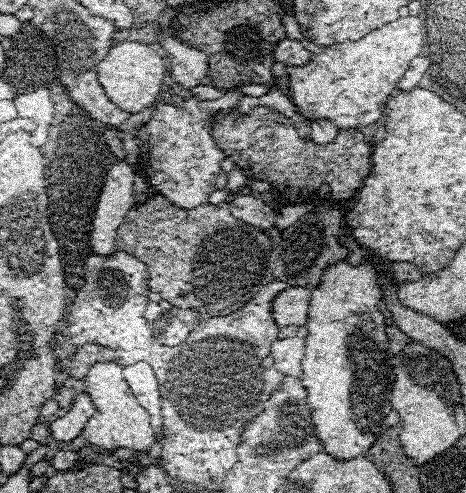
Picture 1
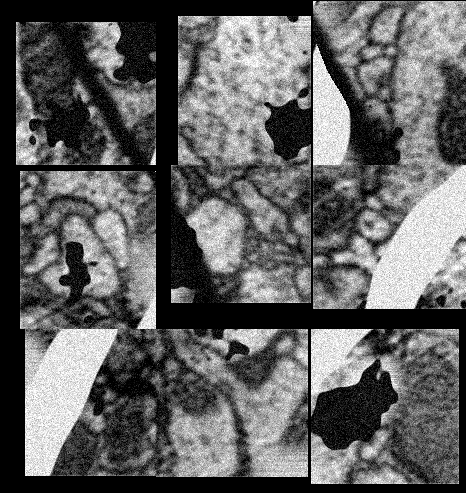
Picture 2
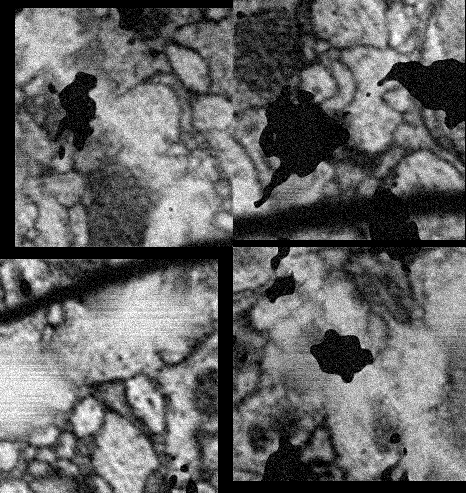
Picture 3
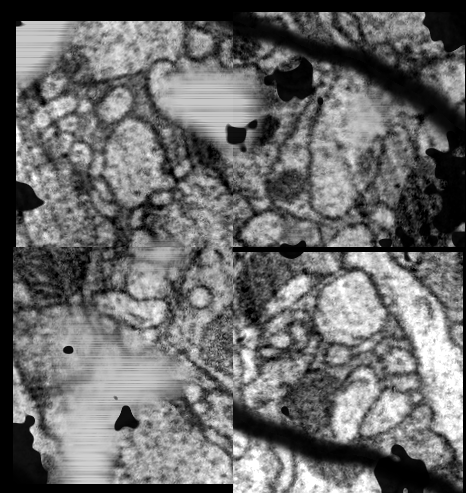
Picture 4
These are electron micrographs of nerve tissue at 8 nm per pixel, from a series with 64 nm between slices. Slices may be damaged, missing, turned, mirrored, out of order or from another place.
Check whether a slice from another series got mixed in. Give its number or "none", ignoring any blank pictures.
none

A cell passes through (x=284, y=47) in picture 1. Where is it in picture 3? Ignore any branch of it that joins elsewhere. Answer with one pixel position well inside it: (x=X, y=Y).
(x=317, y=85)

